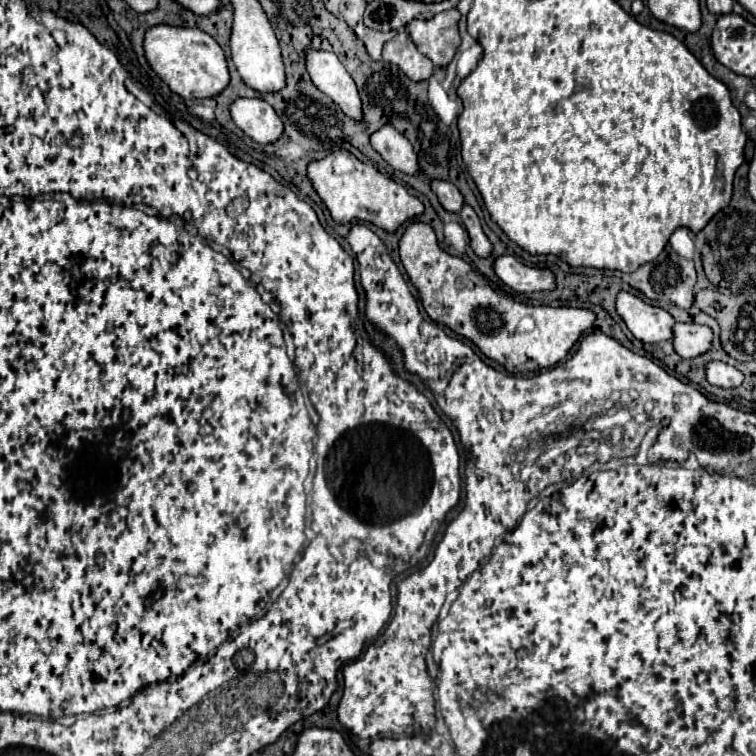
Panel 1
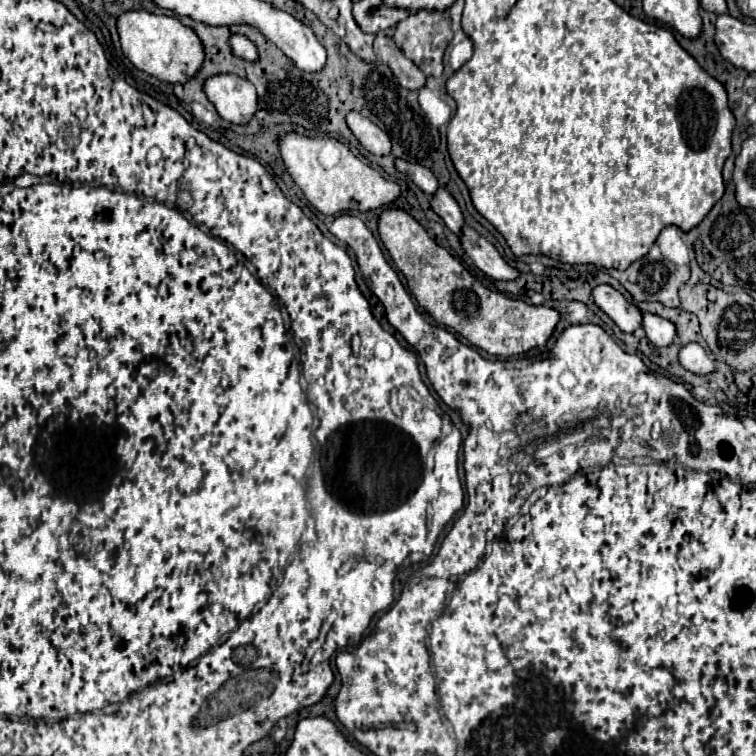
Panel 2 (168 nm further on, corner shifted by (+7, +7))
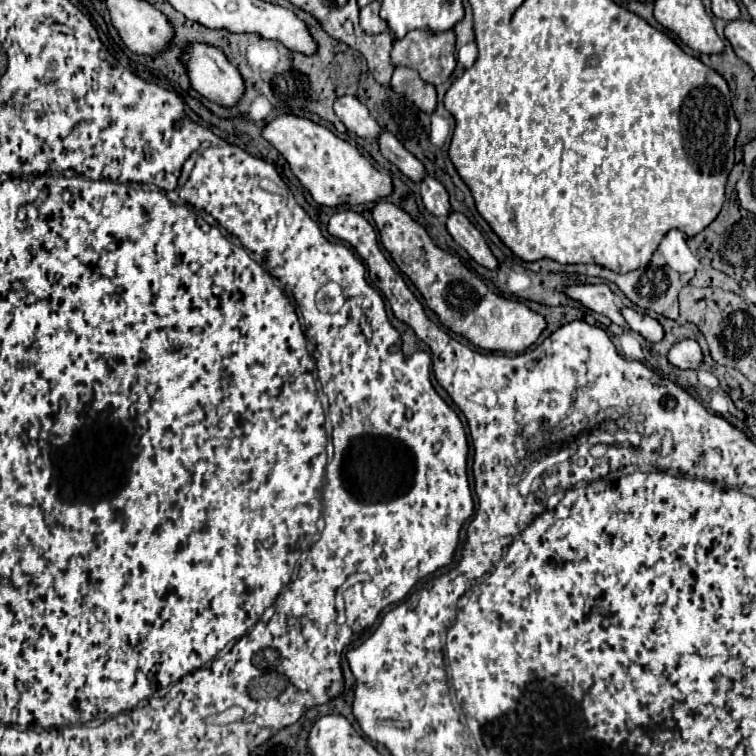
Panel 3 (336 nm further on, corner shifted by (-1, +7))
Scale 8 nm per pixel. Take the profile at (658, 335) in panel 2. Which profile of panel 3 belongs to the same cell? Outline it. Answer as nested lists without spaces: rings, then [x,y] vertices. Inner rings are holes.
[[[622,308],[622,314],[626,318],[628,328],[642,334],[648,342],[660,342],[664,338],[664,328],[656,318],[642,314],[642,312],[636,312],[632,308]]]

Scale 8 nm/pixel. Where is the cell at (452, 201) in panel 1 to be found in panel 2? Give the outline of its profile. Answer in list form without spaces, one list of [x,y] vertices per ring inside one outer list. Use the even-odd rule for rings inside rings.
[[[396,158],[394,160],[394,166],[398,172],[402,172],[404,176],[412,178],[412,182],[424,190],[426,194],[434,194],[436,188],[438,188],[438,180],[434,178],[434,174],[426,168],[426,166],[420,166],[420,164],[412,164],[412,162],[406,162],[406,160],[400,160]]]

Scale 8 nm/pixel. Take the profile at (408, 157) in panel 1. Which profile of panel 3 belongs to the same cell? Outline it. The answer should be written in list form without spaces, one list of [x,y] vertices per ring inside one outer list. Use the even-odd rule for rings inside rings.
[[[340,96],[334,102],[334,112],[344,122],[344,126],[360,138],[372,138],[376,142],[382,134],[378,122],[370,116],[368,108],[356,96]]]

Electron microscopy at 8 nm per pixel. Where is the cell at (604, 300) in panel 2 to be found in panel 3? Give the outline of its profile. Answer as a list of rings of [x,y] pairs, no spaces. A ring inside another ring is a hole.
[[[594,284],[594,286],[570,286],[566,288],[566,294],[592,312],[608,316],[614,324],[626,326],[624,316],[620,314],[620,308],[614,302],[614,292],[610,290],[608,284]]]

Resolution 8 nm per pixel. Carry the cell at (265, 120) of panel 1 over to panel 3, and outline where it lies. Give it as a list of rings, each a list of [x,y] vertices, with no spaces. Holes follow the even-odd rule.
[[[192,44],[184,56],[184,64],[188,68],[192,88],[210,102],[230,108],[236,106],[236,102],[240,102],[244,96],[244,78],[240,78],[240,70],[236,70],[236,66],[232,66],[218,48],[208,44]]]

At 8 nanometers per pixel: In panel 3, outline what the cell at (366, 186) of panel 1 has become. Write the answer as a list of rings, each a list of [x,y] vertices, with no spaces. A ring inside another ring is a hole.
[[[284,114],[264,126],[262,136],[288,160],[292,172],[302,182],[302,186],[312,194],[316,204],[322,206],[354,206],[378,202],[392,194],[392,178],[376,170],[356,146],[340,140],[328,128],[314,124],[312,120]]]

